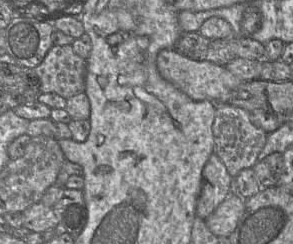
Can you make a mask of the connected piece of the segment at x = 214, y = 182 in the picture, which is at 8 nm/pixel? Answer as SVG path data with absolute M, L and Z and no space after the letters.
M212 153L202 171L201 188L197 197L196 216L206 220L230 195L232 176L220 158Z

